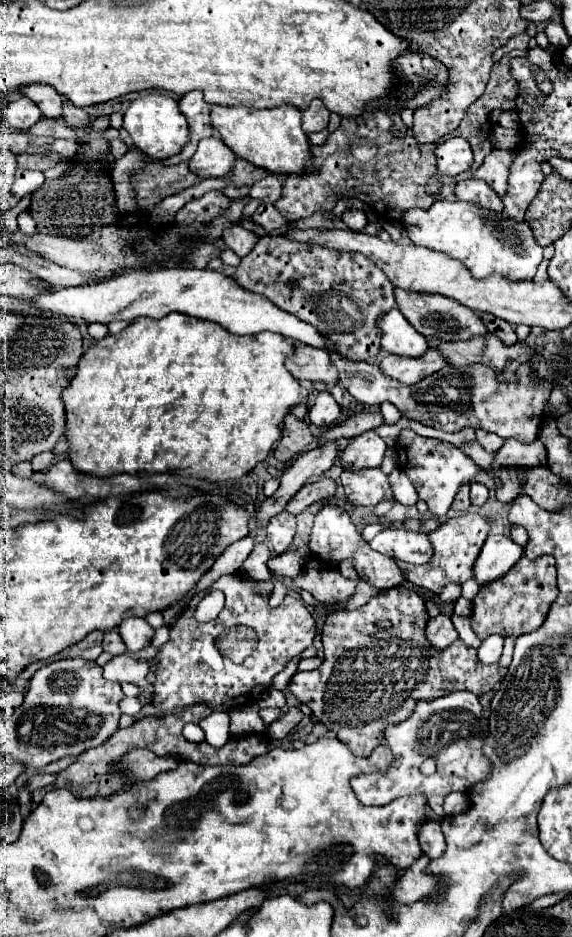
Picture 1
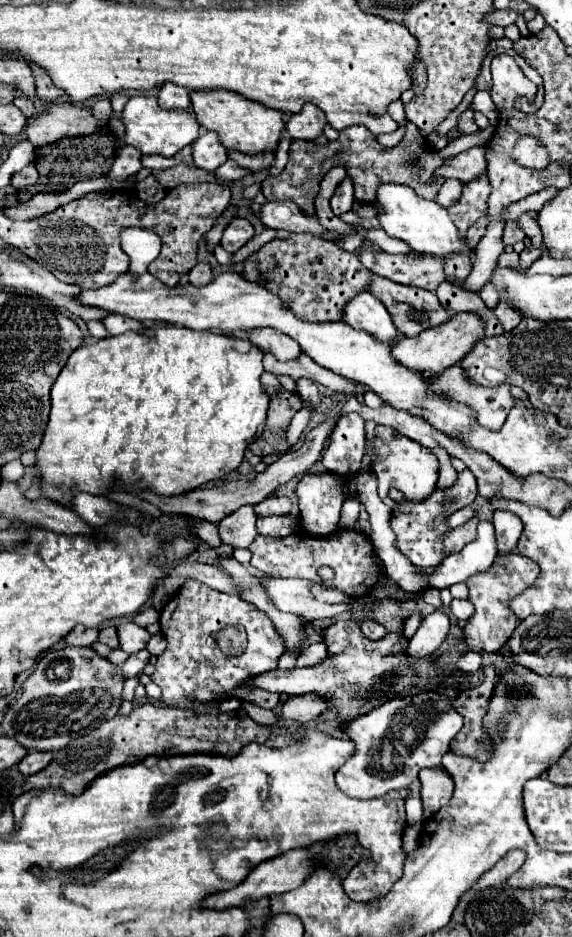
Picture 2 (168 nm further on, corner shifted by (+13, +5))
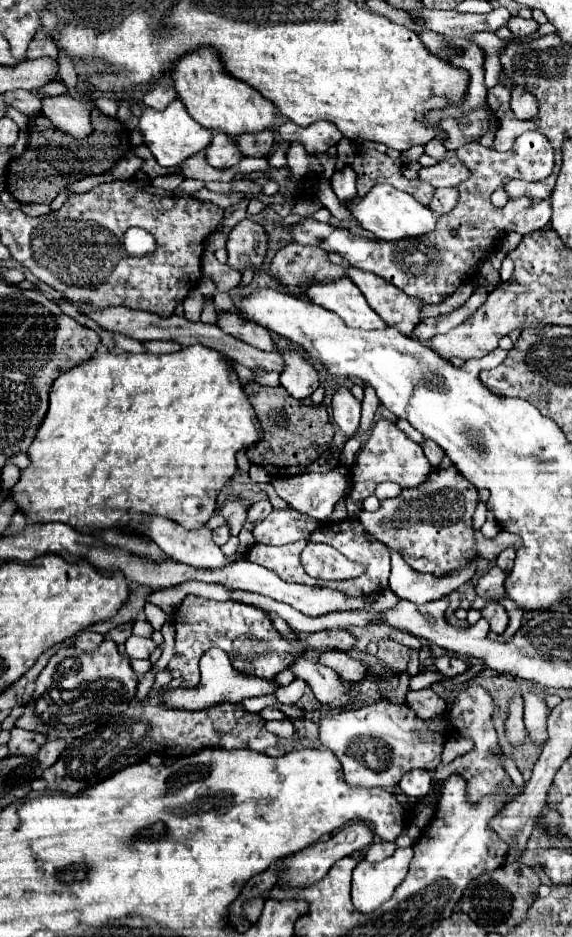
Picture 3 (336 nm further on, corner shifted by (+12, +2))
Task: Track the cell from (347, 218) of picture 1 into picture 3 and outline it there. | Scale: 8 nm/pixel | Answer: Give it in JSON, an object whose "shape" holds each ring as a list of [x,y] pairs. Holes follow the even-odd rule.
{"shape":[[[343,165],[343,169],[335,171],[335,175],[331,177],[331,187],[341,203],[347,203],[353,197],[357,197],[355,179],[357,179],[357,175],[353,173],[353,169],[349,165]]]}

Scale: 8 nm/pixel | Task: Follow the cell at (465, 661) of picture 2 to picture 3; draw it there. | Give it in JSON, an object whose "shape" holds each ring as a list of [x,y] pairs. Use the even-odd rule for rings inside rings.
{"shape":[[[441,655],[441,657],[430,657],[425,661],[425,666],[435,665],[439,669],[439,673],[447,675],[447,677],[457,677],[461,673],[465,673],[467,665],[463,659],[453,657],[453,655]]]}

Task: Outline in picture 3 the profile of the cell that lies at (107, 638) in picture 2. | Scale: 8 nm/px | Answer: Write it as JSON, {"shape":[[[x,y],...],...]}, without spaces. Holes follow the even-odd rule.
{"shape":[[[123,623],[123,625],[117,625],[115,629],[111,629],[111,631],[107,633],[107,637],[109,637],[109,639],[113,637],[115,643],[125,643],[127,637],[131,635],[131,629],[133,629],[133,623]]]}

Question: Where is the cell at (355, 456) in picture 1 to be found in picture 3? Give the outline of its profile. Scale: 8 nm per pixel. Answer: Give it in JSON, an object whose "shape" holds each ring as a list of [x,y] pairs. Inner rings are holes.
{"shape":[[[341,387],[333,395],[333,419],[345,437],[355,435],[359,427],[359,417],[361,417],[361,401],[357,401],[347,387]]]}

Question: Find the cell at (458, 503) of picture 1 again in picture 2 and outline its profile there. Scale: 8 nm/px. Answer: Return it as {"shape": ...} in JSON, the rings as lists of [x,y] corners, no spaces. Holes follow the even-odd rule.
{"shape":[[[434,448],[434,454],[436,454],[436,456],[438,456],[438,460],[440,460],[440,478],[438,478],[438,490],[446,490],[446,488],[450,488],[450,486],[456,482],[458,472],[454,470],[454,466],[452,466],[452,462],[450,462],[448,452],[444,452],[442,448]]]}

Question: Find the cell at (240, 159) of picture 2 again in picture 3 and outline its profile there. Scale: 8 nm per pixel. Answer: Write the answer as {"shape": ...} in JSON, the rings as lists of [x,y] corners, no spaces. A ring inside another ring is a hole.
{"shape":[[[273,131],[243,133],[237,137],[237,145],[245,157],[267,157],[273,147]]]}

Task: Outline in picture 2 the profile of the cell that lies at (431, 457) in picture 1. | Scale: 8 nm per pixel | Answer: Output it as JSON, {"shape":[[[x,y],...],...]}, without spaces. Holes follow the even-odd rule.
{"shape":[[[376,426],[374,444],[376,444],[376,452],[374,452],[372,472],[378,478],[378,494],[382,500],[388,496],[390,488],[398,488],[410,502],[426,500],[436,490],[438,458],[434,456],[432,450],[420,446],[418,442],[398,434],[394,428],[388,426]]]}

